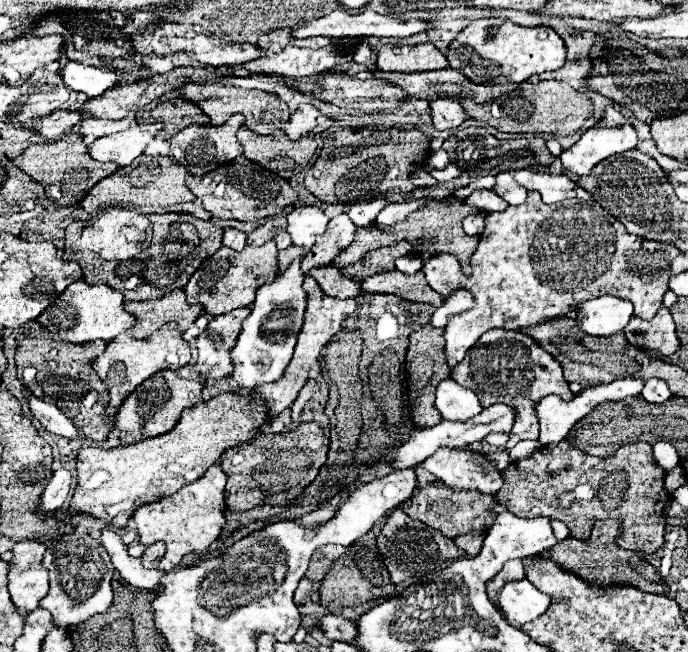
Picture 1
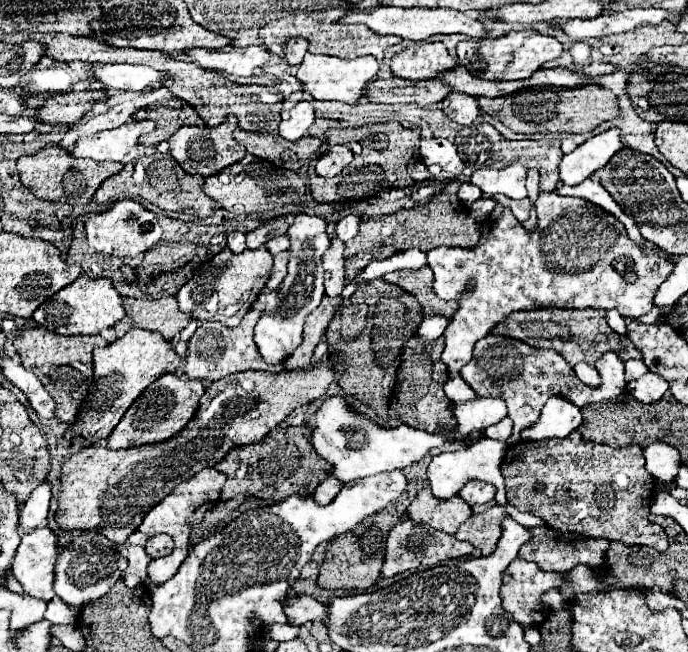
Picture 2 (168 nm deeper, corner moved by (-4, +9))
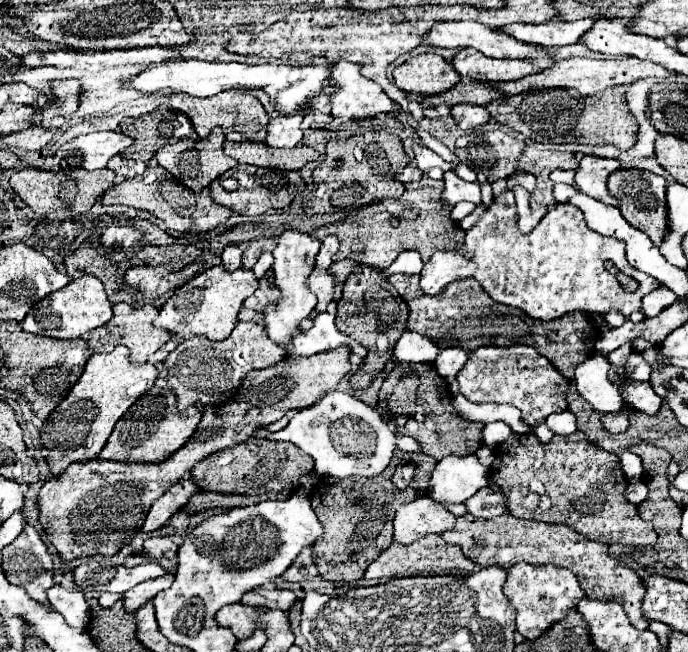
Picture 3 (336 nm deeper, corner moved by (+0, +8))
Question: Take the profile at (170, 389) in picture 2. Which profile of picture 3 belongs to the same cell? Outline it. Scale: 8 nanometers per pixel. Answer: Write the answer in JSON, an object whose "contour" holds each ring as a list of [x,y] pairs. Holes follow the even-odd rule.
{"contour":[[[151,388],[115,424],[105,448],[99,454],[99,460],[129,462],[129,464],[163,462],[171,454],[175,454],[179,448],[185,446],[185,442],[195,434],[199,420],[201,420],[201,412],[197,406],[189,406],[189,410],[179,412],[173,392],[165,388]]]}

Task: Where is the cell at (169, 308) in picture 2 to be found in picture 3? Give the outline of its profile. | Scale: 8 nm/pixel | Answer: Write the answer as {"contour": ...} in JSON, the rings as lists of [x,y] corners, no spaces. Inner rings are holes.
{"contour":[[[115,304],[113,306],[113,320],[109,320],[105,326],[99,326],[97,330],[91,330],[87,334],[87,344],[93,352],[111,352],[115,346],[123,344],[129,348],[129,362],[133,364],[143,364],[147,358],[157,352],[165,342],[171,340],[169,332],[161,328],[153,328],[153,318],[157,316],[157,308],[153,306],[143,306],[143,308],[133,308],[129,304]]]}

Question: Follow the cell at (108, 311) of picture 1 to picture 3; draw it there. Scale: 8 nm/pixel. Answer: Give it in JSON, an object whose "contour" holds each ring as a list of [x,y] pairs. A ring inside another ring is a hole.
{"contour":[[[81,276],[79,280],[69,282],[65,288],[45,296],[37,306],[33,306],[33,312],[25,316],[21,322],[21,328],[31,334],[49,336],[49,338],[81,338],[93,328],[99,328],[107,324],[113,318],[111,302],[107,300],[107,294],[103,290],[103,284],[95,276]]]}

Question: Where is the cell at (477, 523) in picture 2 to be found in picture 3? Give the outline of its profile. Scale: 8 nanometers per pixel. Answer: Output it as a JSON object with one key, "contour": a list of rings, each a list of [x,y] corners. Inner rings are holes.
{"contour":[[[463,514],[463,516],[457,516],[455,526],[451,530],[445,530],[441,536],[445,542],[459,546],[465,558],[479,564],[481,568],[499,566],[507,570],[517,562],[527,562],[533,566],[555,564],[561,568],[569,568],[577,576],[581,588],[585,590],[585,596],[589,596],[591,600],[621,596],[625,600],[623,604],[625,614],[629,620],[633,620],[633,626],[637,630],[645,630],[649,626],[649,620],[641,616],[641,596],[645,596],[641,578],[629,566],[621,566],[615,558],[611,558],[607,552],[609,548],[607,544],[593,542],[565,524],[519,520],[515,516],[497,516],[493,520],[477,520],[471,514]]]}

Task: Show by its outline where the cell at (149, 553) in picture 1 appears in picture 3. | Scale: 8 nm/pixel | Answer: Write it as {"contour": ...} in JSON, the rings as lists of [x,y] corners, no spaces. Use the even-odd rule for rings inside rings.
{"contour":[[[165,536],[147,538],[143,552],[145,552],[149,558],[155,558],[155,560],[161,560],[161,558],[173,560],[173,558],[177,556],[177,544],[175,544],[171,538],[165,538]]]}

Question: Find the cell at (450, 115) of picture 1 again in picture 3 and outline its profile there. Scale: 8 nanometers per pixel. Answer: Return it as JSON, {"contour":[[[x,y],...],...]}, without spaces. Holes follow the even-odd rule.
{"contour":[[[469,104],[453,106],[451,114],[453,114],[455,122],[459,124],[459,128],[463,128],[463,130],[485,126],[489,122],[489,118],[491,118],[485,106],[469,106]]]}

